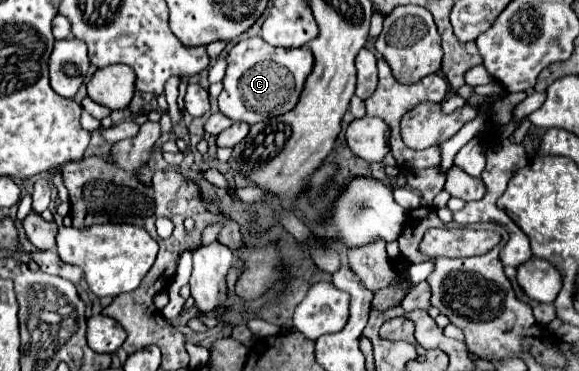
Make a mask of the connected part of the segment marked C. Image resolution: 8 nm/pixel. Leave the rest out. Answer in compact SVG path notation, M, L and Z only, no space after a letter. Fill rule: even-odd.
M262 37L242 39L238 45L230 49L226 61L228 69L222 79L224 89L218 97L220 111L232 121L246 121L246 123L258 123L268 117L290 111L296 105L304 81L314 65L314 57L308 47L298 47L298 49L272 47L264 43Z

